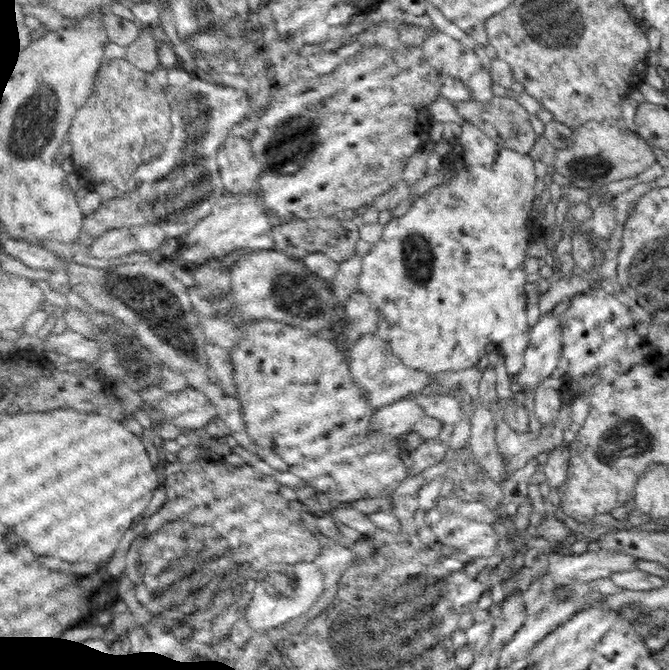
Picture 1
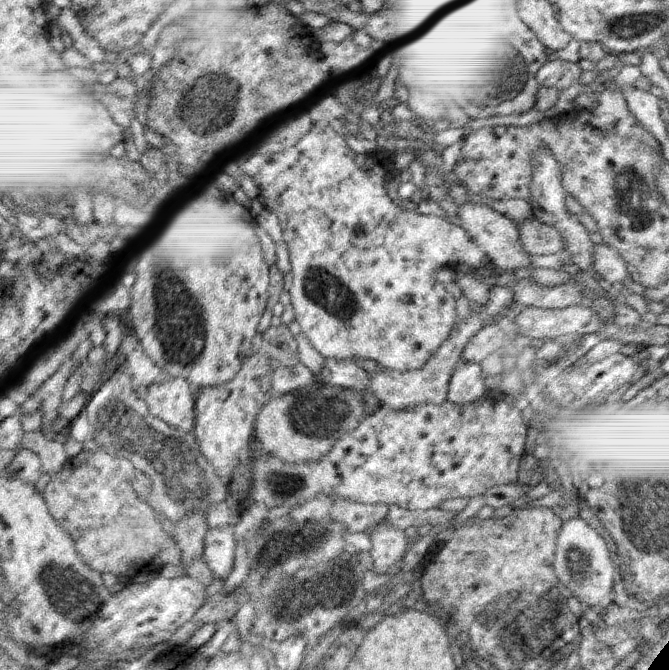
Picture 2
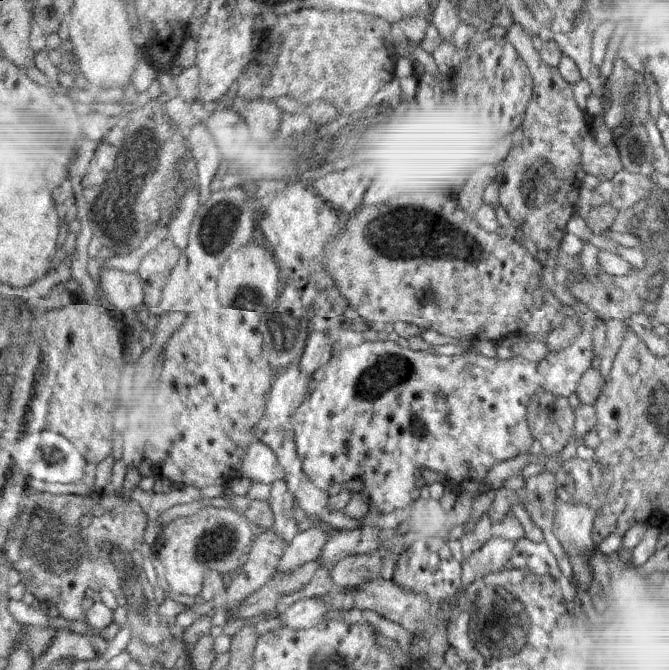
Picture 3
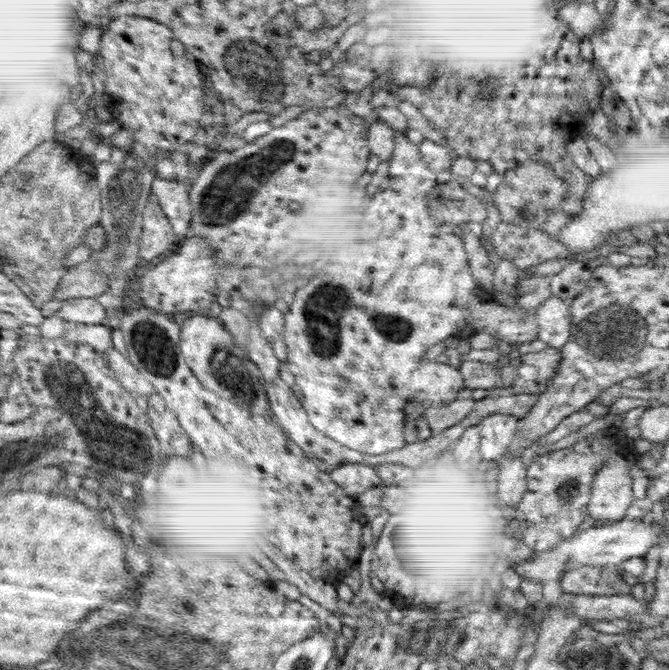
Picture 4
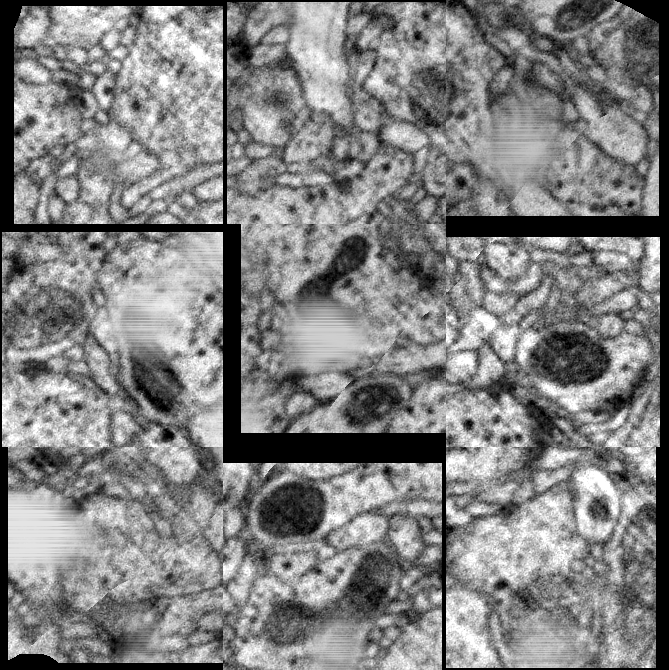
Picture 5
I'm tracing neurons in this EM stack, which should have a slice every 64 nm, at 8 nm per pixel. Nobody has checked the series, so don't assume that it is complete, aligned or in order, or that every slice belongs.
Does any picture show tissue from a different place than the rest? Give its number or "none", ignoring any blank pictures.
none

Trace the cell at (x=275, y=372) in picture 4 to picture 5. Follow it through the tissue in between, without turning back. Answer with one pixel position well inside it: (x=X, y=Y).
(x=325, y=385)

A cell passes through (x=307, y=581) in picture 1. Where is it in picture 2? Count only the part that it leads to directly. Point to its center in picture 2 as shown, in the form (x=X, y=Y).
(x=585, y=566)

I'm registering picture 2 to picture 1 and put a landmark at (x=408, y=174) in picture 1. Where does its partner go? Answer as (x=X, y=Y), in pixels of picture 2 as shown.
(x=265, y=248)

